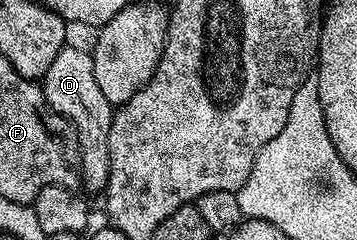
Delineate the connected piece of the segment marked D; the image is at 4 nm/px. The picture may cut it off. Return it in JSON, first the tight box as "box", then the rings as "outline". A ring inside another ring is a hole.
{"box":[43,43,115,194],"outline":[[[73,43],[55,55],[51,67],[47,67],[43,78],[45,104],[58,117],[67,118],[77,133],[81,152],[81,179],[84,188],[100,194],[109,182],[109,132],[113,122],[115,106],[103,95],[95,79],[93,54],[88,48],[76,49]],[[54,109],[54,110],[53,110]]]}

